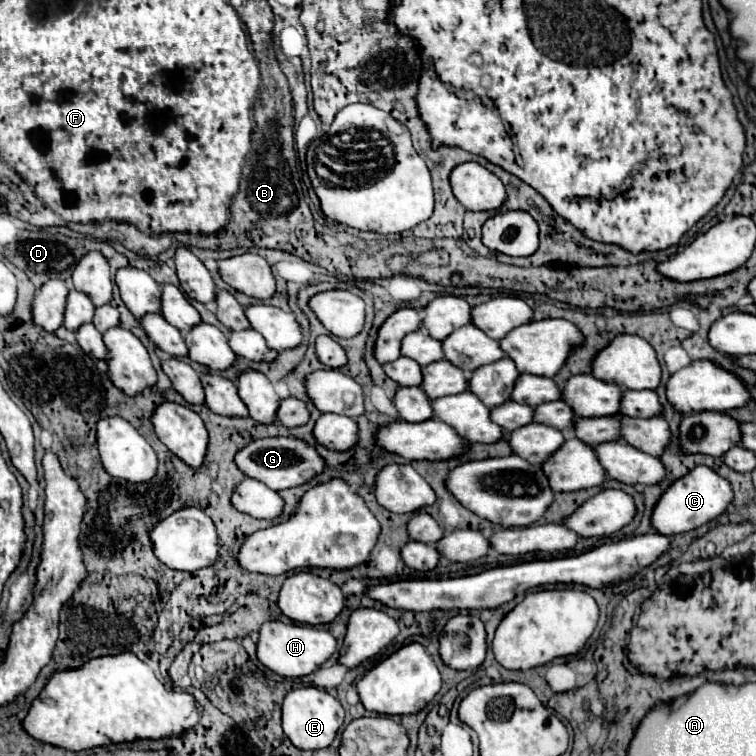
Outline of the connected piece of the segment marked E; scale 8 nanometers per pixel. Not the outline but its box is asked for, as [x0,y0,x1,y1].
[283,687,345,749]

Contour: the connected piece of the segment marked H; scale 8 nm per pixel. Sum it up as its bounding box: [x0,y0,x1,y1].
[257,621,337,677]

